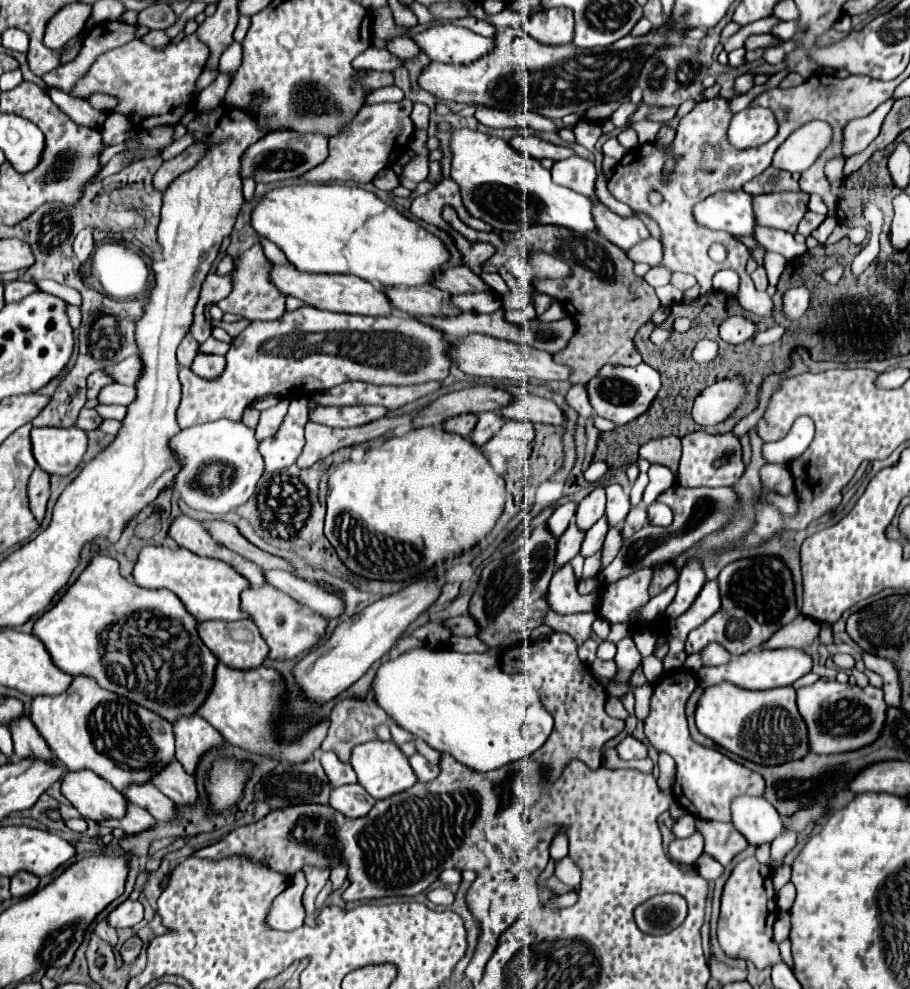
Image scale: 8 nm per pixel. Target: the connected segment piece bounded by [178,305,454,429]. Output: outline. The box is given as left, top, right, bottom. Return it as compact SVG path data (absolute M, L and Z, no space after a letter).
M304 305L296 311L286 311L276 321L252 321L238 337L232 339L226 353L226 369L216 379L200 379L190 369L180 369L182 401L178 407L178 425L182 429L218 421L242 419L242 411L262 395L276 395L284 399L308 397L310 393L326 391L346 381L366 381L372 385L418 385L428 381L444 381L454 361L450 359L450 341L446 335L414 317L360 317L344 313L328 313Z

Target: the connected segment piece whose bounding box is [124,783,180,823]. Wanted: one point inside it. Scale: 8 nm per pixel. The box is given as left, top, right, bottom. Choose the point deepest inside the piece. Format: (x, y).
(146, 796)

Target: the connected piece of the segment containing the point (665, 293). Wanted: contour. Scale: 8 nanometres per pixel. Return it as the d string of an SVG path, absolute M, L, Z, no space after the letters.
M666 285L666 287L660 287L660 291L658 291L658 297L660 297L660 301L662 301L662 307L666 307L666 309L670 309L672 305L676 305L676 303L682 303L682 297L684 297L684 291L682 289L678 289L676 285Z

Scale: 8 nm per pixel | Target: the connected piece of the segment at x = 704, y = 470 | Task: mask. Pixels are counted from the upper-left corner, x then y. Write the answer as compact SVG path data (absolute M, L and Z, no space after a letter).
M694 431L682 439L682 459L678 467L680 485L684 487L734 485L742 477L742 473L744 473L742 445L732 431L724 435L710 435L706 431Z

